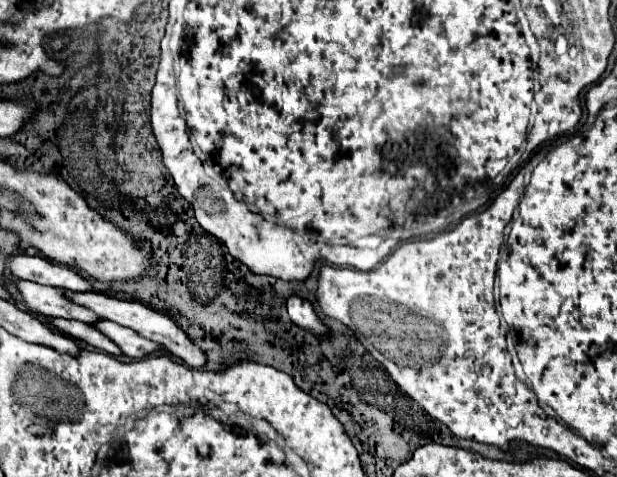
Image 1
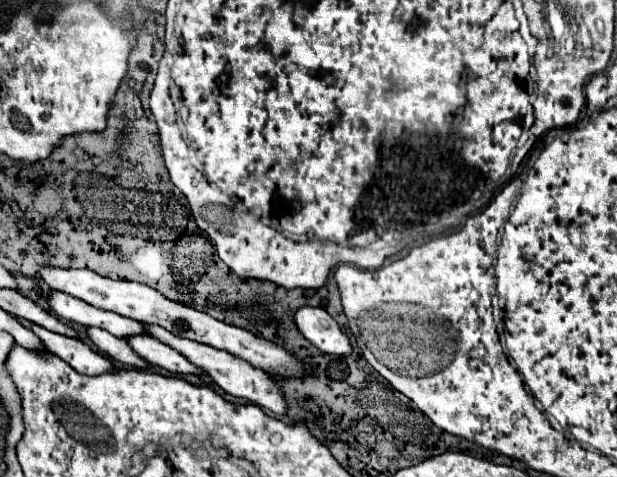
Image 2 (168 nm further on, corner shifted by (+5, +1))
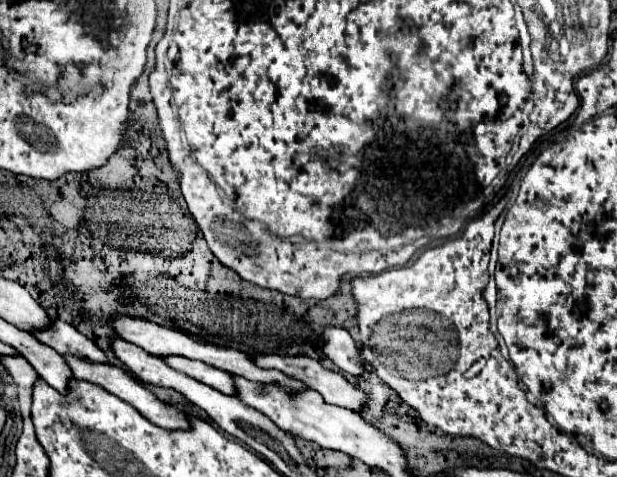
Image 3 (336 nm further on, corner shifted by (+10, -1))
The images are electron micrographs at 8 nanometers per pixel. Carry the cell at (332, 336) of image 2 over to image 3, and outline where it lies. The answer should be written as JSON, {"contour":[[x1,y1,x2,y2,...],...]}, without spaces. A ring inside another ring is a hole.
{"contour":[[330,328,324,334,326,338,326,356,346,374,362,376,364,374,364,358,360,346,354,338,342,328]]}

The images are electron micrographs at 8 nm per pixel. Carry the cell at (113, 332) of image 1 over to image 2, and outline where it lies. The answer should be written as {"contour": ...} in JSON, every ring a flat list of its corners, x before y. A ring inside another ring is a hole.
{"contour":[[137,334,137,336,127,336,127,344,149,364,165,368,173,374,203,374,199,368,195,368,185,356,181,356,177,350,169,348,167,344,147,336,147,334]]}

